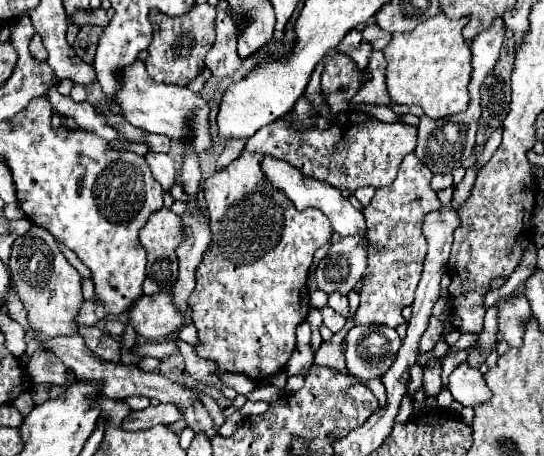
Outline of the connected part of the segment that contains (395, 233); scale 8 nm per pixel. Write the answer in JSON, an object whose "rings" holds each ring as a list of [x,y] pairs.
{"rings":[[[412,153],[408,155],[398,171],[398,177],[390,187],[376,189],[370,205],[364,207],[368,239],[372,245],[368,249],[368,273],[364,275],[364,285],[360,287],[360,305],[354,313],[356,325],[404,325],[402,309],[412,305],[414,291],[420,281],[422,263],[426,255],[426,241],[422,237],[422,219],[426,213],[440,209],[440,201],[430,187],[432,171]]]}

